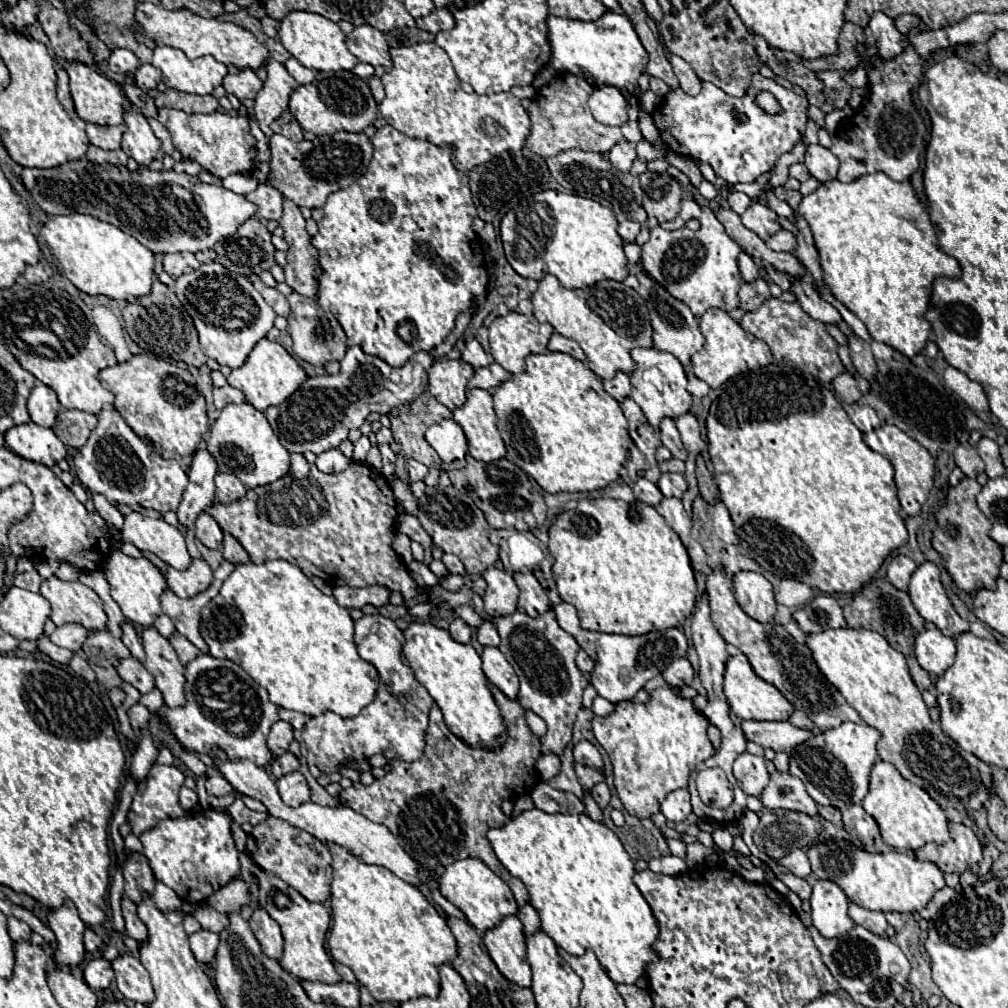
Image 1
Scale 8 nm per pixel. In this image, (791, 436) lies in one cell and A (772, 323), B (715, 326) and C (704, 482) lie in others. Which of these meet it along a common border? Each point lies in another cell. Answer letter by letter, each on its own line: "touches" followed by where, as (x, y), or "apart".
A: touches (801, 371)
B: touches (743, 373)
C: touches (716, 485)

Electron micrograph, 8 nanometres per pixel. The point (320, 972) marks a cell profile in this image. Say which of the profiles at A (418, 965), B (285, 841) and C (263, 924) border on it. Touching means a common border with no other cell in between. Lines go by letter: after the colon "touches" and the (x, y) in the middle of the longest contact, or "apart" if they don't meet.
A: touches (328, 933)
B: touches (295, 889)
C: touches (278, 925)

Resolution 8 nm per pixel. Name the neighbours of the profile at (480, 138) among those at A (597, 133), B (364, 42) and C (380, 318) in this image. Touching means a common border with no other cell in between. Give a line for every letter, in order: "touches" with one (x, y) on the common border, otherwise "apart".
A: touches (531, 127)
B: touches (391, 58)
C: touches (429, 142)

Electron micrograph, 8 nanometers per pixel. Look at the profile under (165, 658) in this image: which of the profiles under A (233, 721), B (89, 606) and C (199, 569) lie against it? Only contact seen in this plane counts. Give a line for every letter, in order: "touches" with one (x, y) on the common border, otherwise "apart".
A: touches (183, 690)
B: apart
C: apart

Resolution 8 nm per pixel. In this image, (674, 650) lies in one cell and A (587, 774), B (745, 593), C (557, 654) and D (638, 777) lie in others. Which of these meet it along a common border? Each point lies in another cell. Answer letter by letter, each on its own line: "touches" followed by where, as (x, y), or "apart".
A: apart
B: apart
C: touches (565, 630)
D: touches (623, 700)

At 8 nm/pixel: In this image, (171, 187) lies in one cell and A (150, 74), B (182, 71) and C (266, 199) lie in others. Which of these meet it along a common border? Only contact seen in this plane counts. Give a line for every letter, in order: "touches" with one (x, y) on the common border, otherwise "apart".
A: apart
B: apart
C: touches (252, 203)

